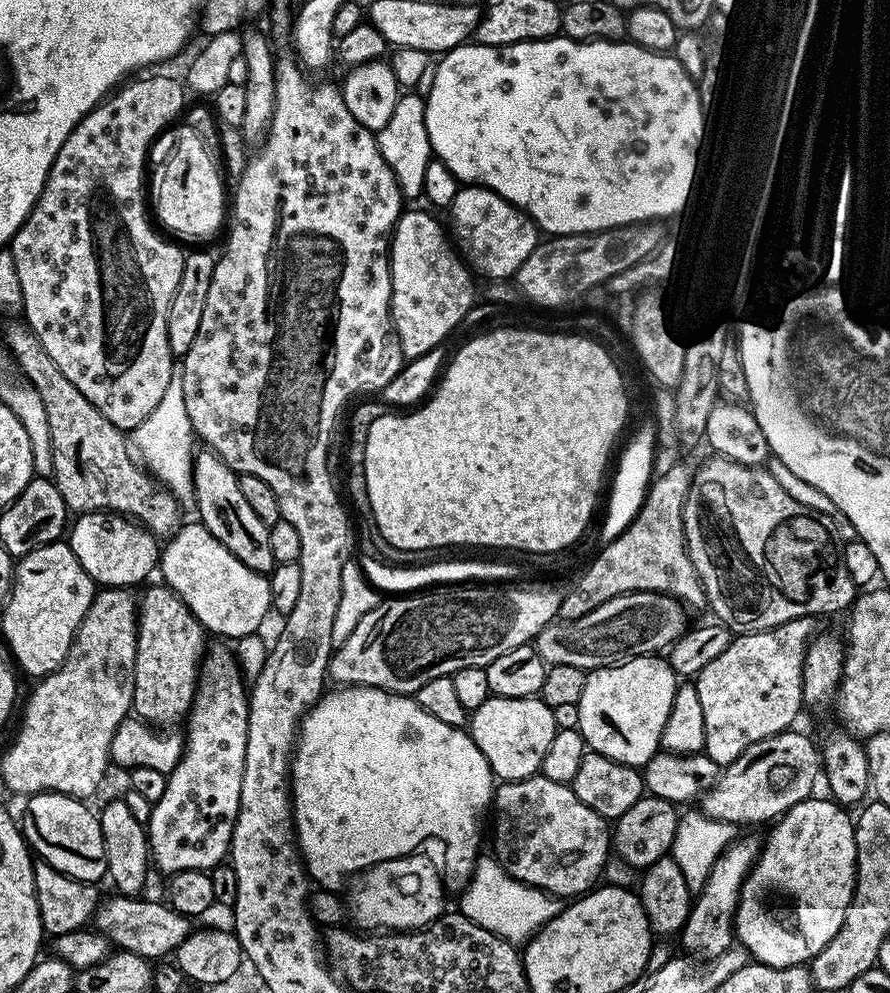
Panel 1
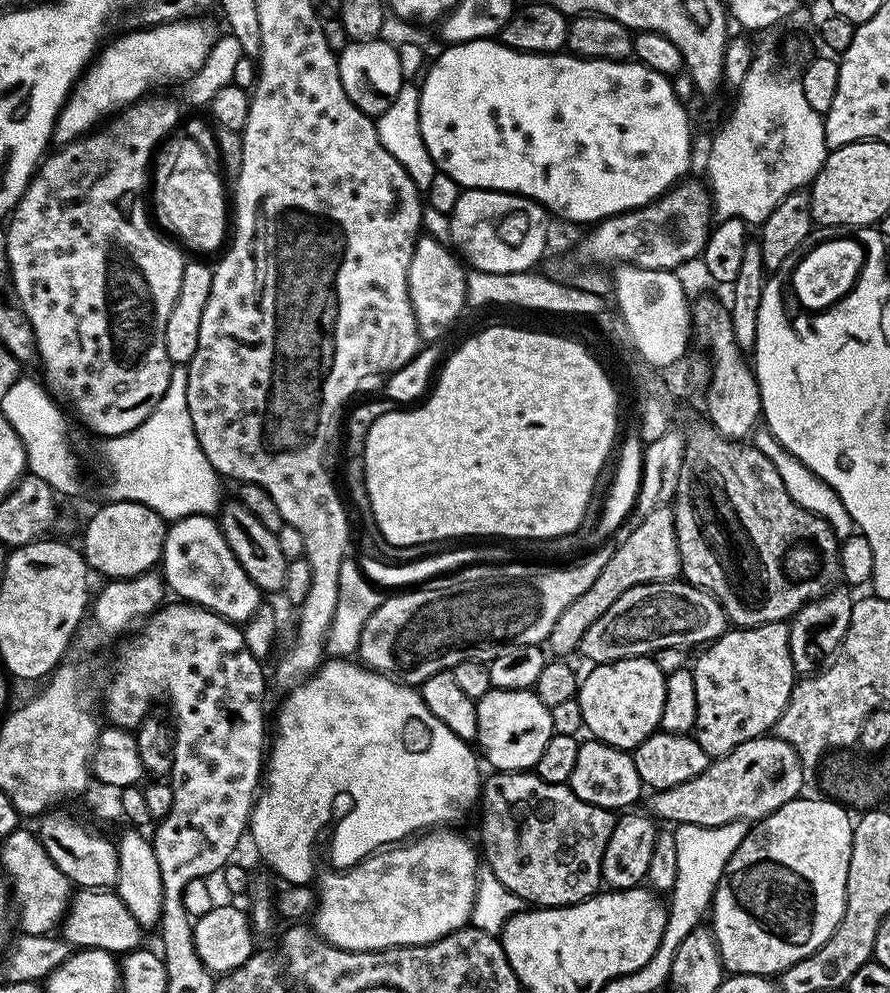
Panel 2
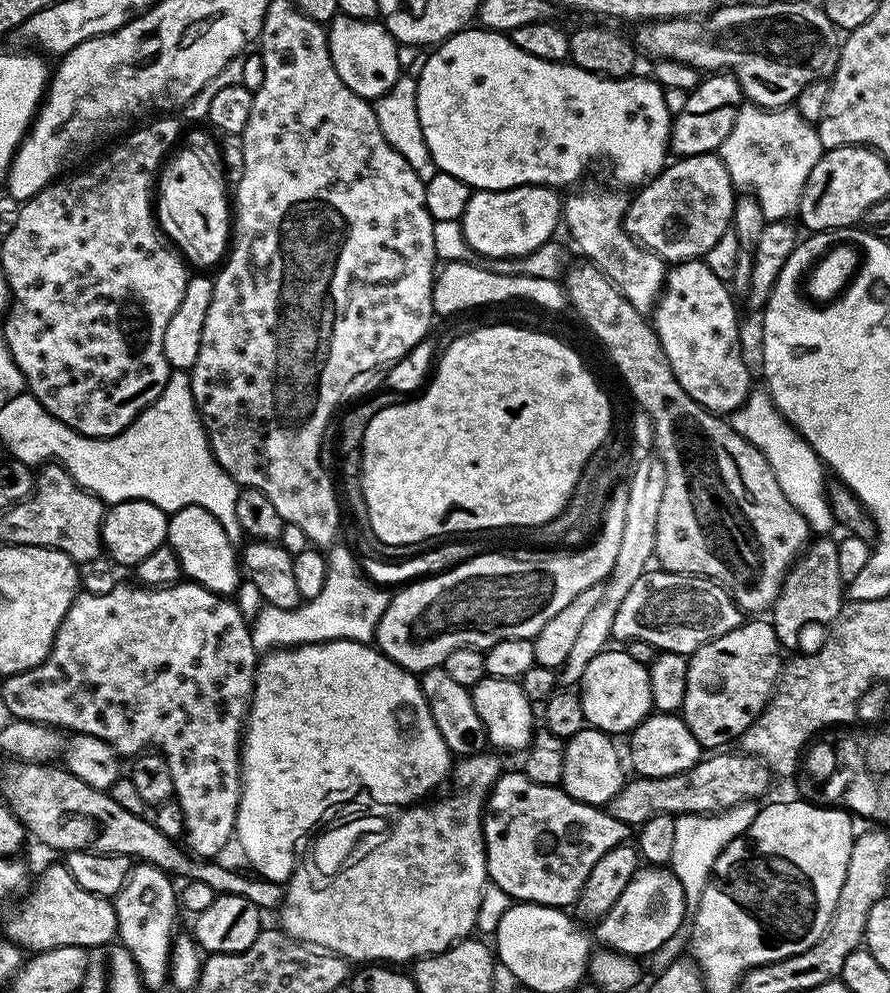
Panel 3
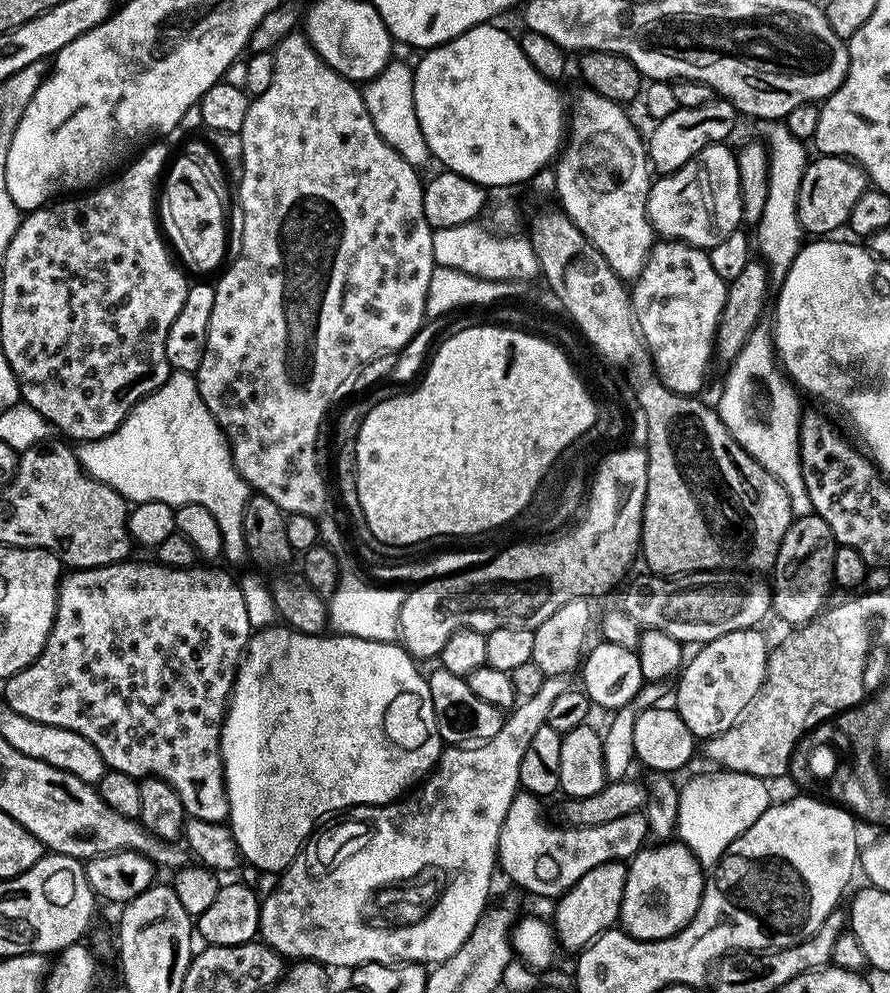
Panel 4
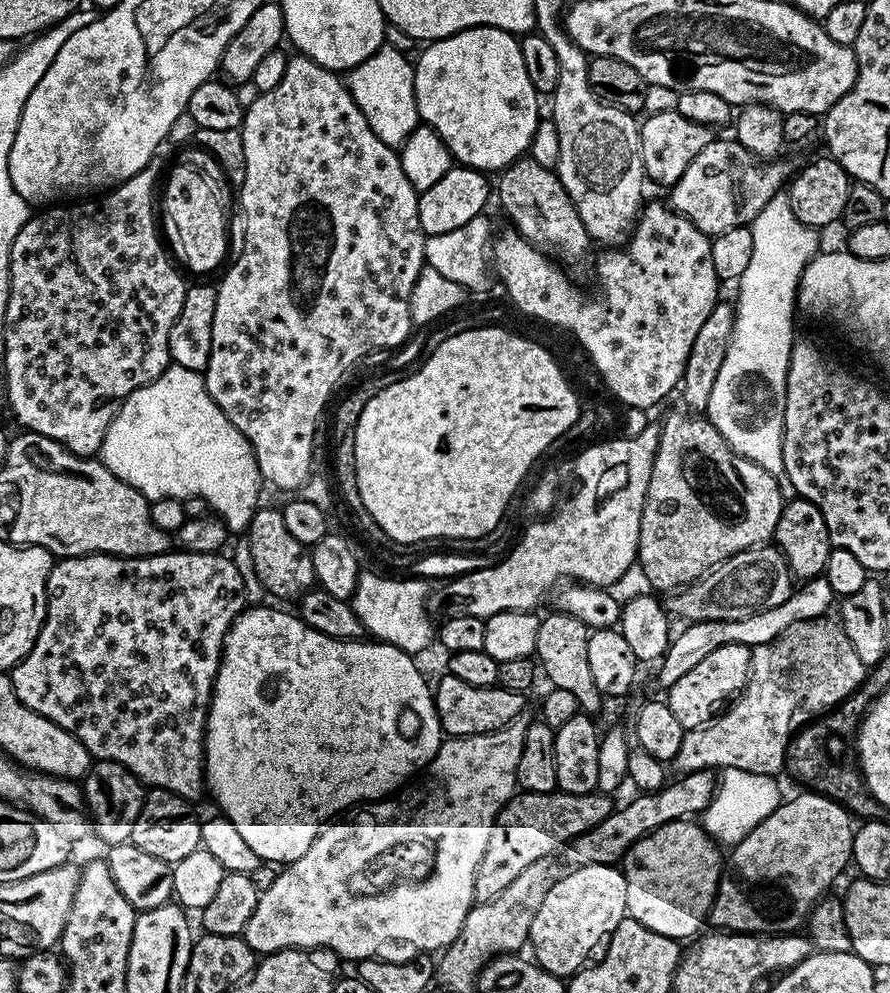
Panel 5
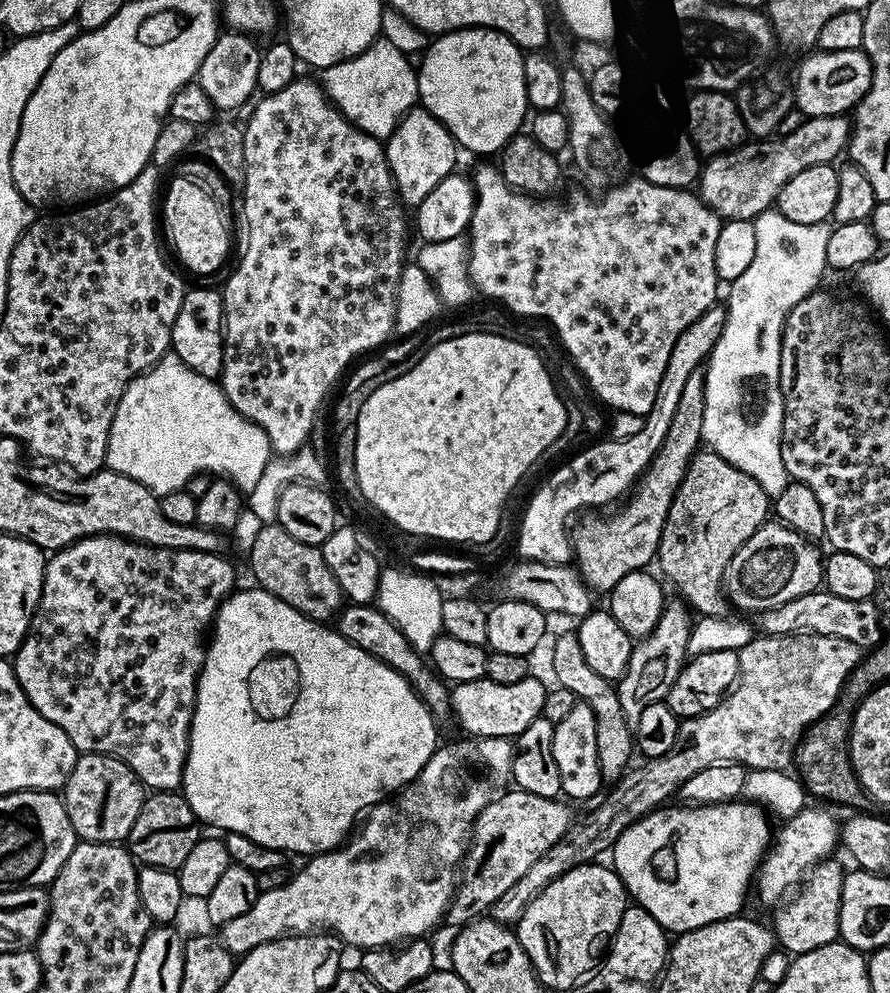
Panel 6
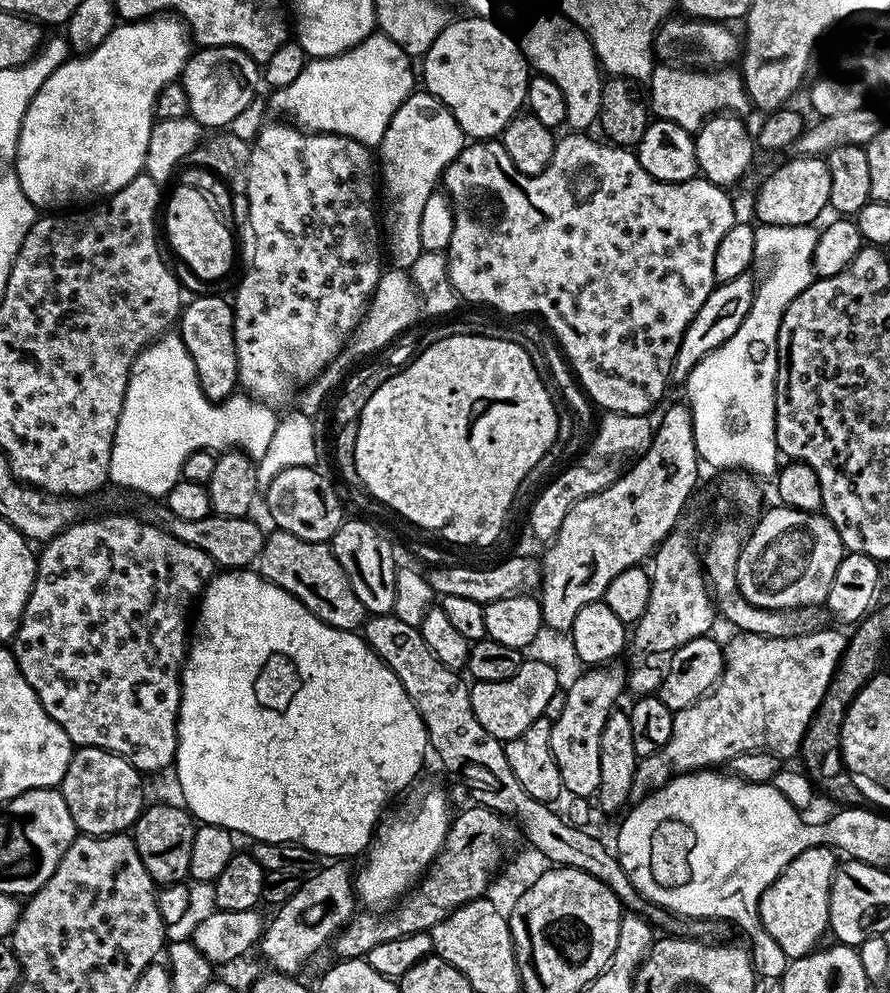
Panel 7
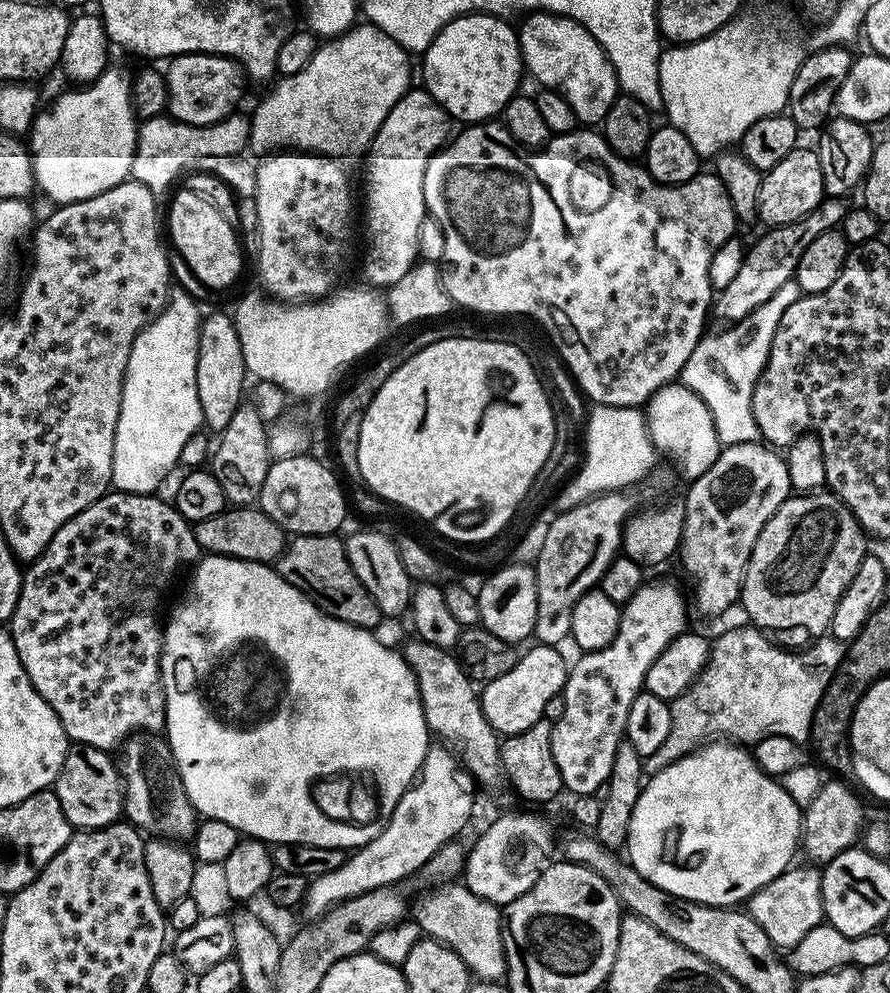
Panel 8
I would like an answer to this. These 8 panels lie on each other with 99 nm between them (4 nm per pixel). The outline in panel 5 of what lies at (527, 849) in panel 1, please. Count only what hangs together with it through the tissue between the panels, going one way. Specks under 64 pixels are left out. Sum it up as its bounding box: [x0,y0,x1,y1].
[562,768,718,868]

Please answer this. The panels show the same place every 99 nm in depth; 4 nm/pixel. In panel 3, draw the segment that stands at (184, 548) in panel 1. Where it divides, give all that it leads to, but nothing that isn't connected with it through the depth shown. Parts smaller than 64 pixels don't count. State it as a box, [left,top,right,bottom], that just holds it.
[167,506,242,595]

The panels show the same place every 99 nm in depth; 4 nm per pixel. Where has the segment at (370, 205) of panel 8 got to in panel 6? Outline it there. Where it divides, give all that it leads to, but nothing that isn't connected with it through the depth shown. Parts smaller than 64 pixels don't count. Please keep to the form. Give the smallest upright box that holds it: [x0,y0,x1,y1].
[386,106,458,206]

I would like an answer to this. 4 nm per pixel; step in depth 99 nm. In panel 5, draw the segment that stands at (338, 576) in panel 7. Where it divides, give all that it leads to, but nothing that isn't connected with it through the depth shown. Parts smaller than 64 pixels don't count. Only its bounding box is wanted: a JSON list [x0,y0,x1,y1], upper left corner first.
[248,507,316,601]

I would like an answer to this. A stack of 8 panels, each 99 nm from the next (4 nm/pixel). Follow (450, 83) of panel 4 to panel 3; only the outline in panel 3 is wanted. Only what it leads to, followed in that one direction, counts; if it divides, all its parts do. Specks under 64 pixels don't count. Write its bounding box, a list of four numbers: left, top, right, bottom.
[416,26,674,191]

